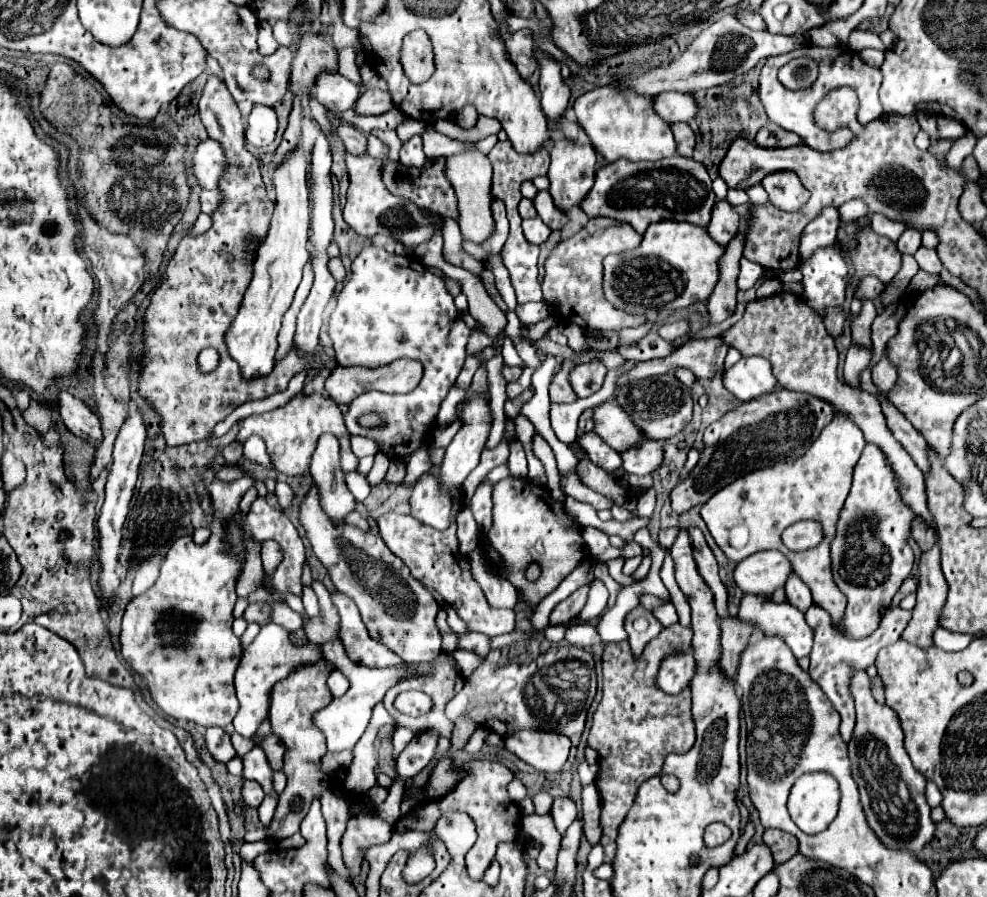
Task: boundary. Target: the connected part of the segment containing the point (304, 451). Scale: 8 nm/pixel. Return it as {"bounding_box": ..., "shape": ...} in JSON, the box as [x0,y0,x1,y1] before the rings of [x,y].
{"bounding_box":[237,393,359,475],"shape":[[[297,393],[287,405],[273,409],[269,413],[261,413],[261,415],[251,415],[243,421],[239,421],[239,433],[237,433],[237,441],[245,443],[251,435],[259,435],[265,443],[267,443],[267,451],[275,463],[275,467],[281,473],[287,475],[301,475],[309,471],[311,465],[311,455],[317,447],[317,441],[323,433],[333,433],[339,439],[341,445],[341,469],[343,471],[355,471],[359,465],[359,459],[353,455],[351,445],[349,445],[349,437],[351,433],[345,427],[343,421],[343,413],[339,409],[339,405],[331,399],[325,397],[321,393]]]}

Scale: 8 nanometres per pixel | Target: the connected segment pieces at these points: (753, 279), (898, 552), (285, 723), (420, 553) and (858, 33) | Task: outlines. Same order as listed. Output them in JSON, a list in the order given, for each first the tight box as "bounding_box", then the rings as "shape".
[{"bounding_box":[737,257,763,291],"shape":[[[745,257],[739,263],[741,263],[741,271],[739,271],[737,285],[739,285],[741,291],[745,291],[745,289],[751,289],[757,283],[757,279],[763,275],[763,267],[759,263],[745,259]]]},{"bounding_box":[831,443,917,639],"shape":[[[867,443],[855,467],[853,485],[839,513],[837,533],[831,543],[833,581],[849,601],[843,619],[843,631],[847,637],[863,639],[871,635],[879,627],[879,621],[889,609],[901,583],[911,575],[915,555],[907,539],[915,517],[917,515],[899,495],[899,483],[887,457],[877,445]]]},{"bounding_box":[269,657,337,841],"shape":[[[321,657],[315,663],[303,663],[297,665],[285,679],[281,679],[271,689],[271,707],[269,707],[269,721],[273,733],[281,739],[285,745],[285,765],[283,773],[287,775],[287,787],[279,795],[279,805],[275,811],[275,819],[269,827],[269,833],[275,841],[291,837],[299,831],[299,825],[303,817],[307,815],[311,801],[315,797],[321,797],[321,793],[329,787],[327,775],[321,771],[321,759],[327,753],[325,747],[325,735],[317,729],[313,723],[313,715],[321,711],[325,705],[331,703],[333,695],[327,687],[327,677],[337,671],[335,663]]]},{"bounding_box":[377,513,515,635],"shape":[[[385,513],[377,519],[379,535],[387,543],[387,547],[411,569],[413,577],[419,579],[427,589],[435,589],[455,611],[457,615],[469,625],[471,631],[479,631],[485,635],[503,635],[513,631],[515,617],[511,609],[495,609],[487,603],[481,587],[471,575],[469,557],[459,553],[459,541],[455,535],[455,521],[451,529],[437,531],[415,517],[399,515],[399,513]]]},{"bounding_box":[848,29,886,52],"shape":[[[855,29],[849,36],[848,46],[854,50],[874,48],[883,52],[886,51],[885,46],[881,43],[877,33],[871,31],[863,31],[863,29]]]}]

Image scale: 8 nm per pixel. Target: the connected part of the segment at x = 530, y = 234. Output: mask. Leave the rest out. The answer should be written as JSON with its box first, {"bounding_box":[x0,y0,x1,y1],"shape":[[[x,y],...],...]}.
{"bounding_box":[523,217,551,245],"shape":[[[535,217],[535,219],[525,219],[523,221],[523,233],[525,233],[529,243],[541,245],[549,237],[551,229],[547,225],[543,225],[543,221],[539,217]]]}

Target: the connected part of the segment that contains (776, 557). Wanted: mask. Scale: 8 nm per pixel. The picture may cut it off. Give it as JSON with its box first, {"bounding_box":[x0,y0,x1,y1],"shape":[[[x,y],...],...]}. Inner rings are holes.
{"bounding_box":[735,551,793,595],"shape":[[[759,551],[735,567],[735,581],[745,593],[771,595],[785,585],[791,573],[793,567],[783,553]]]}

